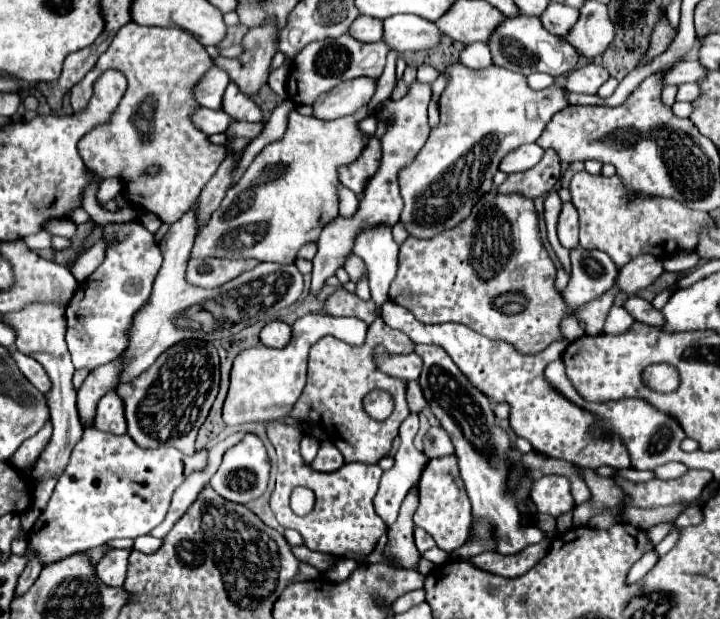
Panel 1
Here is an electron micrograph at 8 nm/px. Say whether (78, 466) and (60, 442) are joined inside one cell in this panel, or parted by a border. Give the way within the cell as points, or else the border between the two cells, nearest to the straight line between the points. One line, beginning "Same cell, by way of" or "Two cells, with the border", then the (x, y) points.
Two cells, with the border (41, 511), (47, 508), (51, 495), (59, 479), (63, 476), (64, 470), (67, 468), (72, 450), (83, 436), (85, 427)

